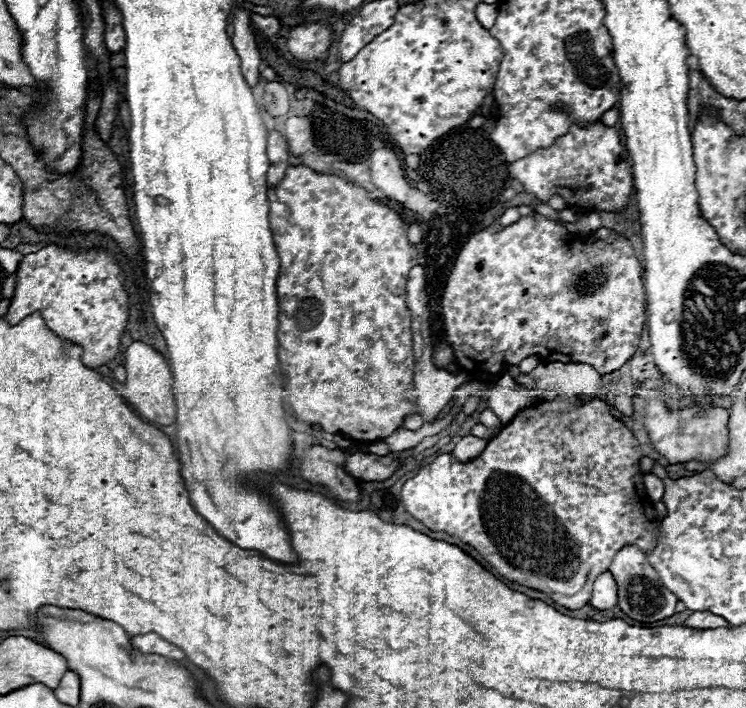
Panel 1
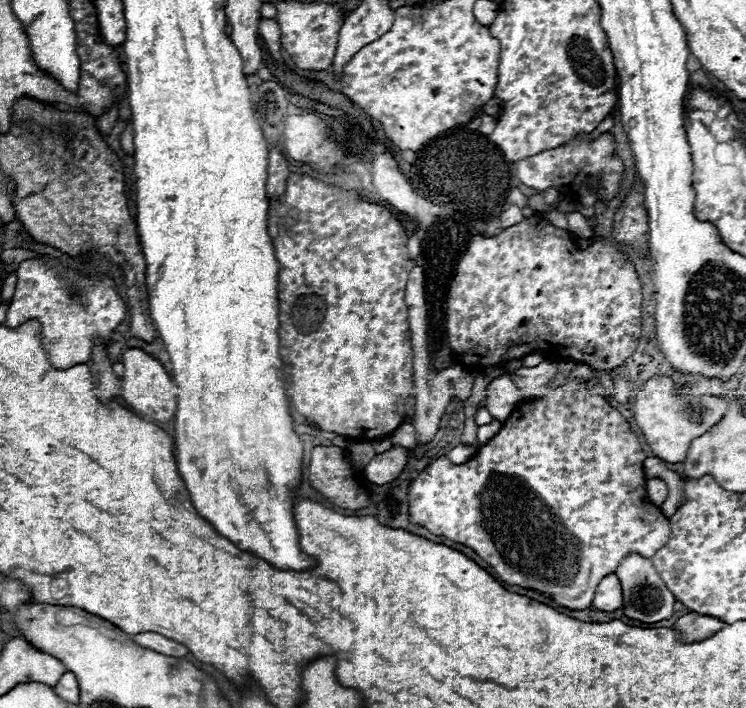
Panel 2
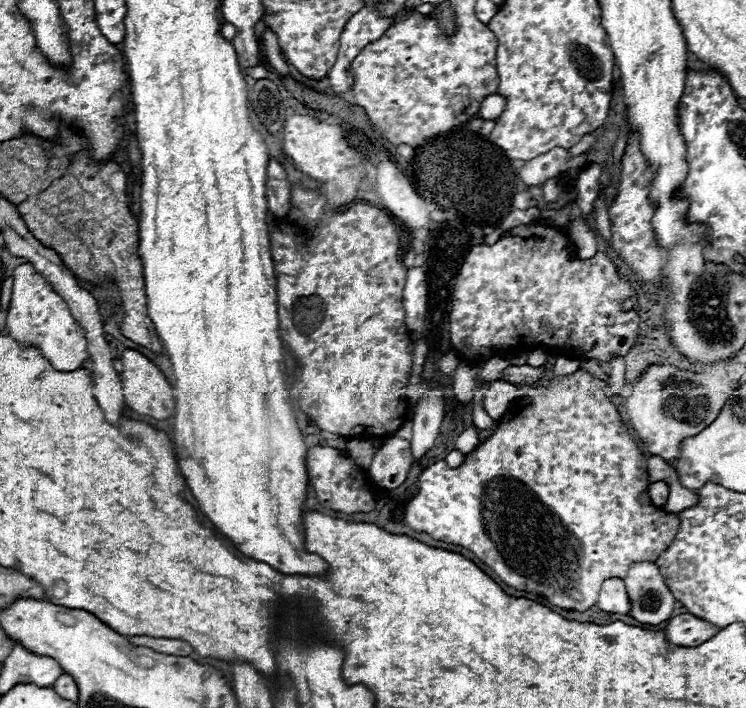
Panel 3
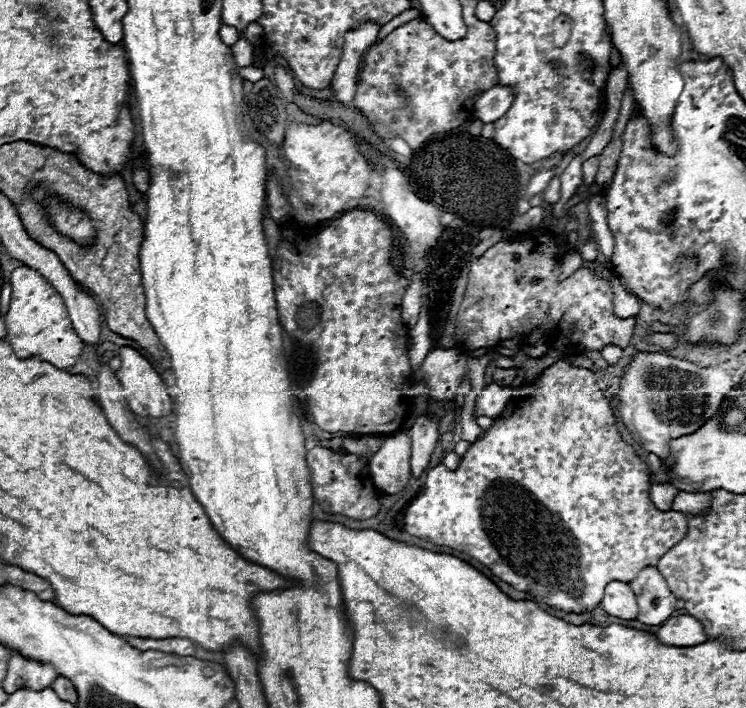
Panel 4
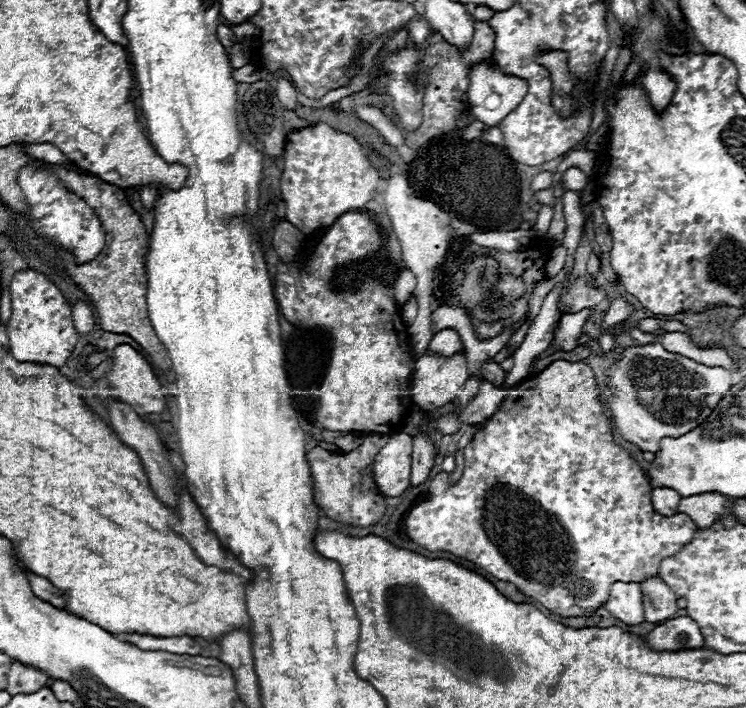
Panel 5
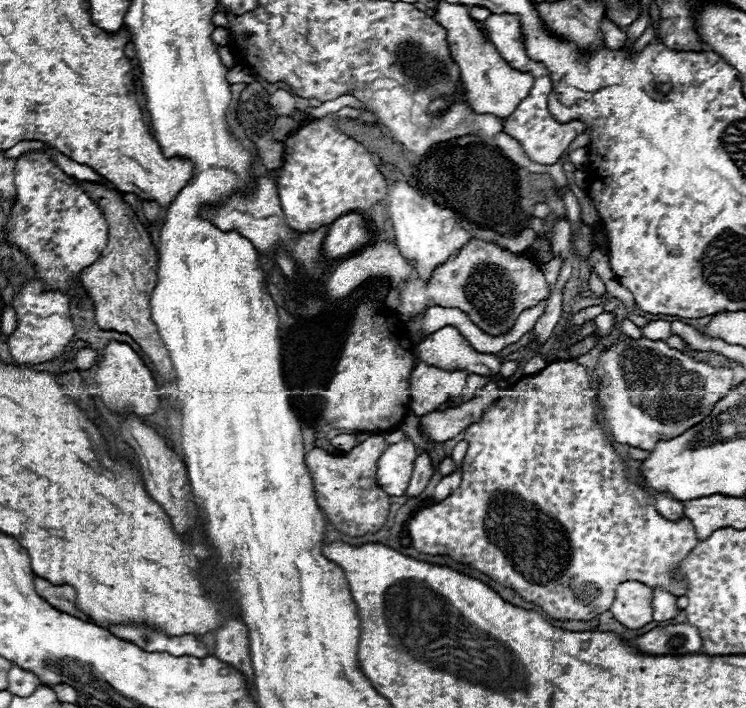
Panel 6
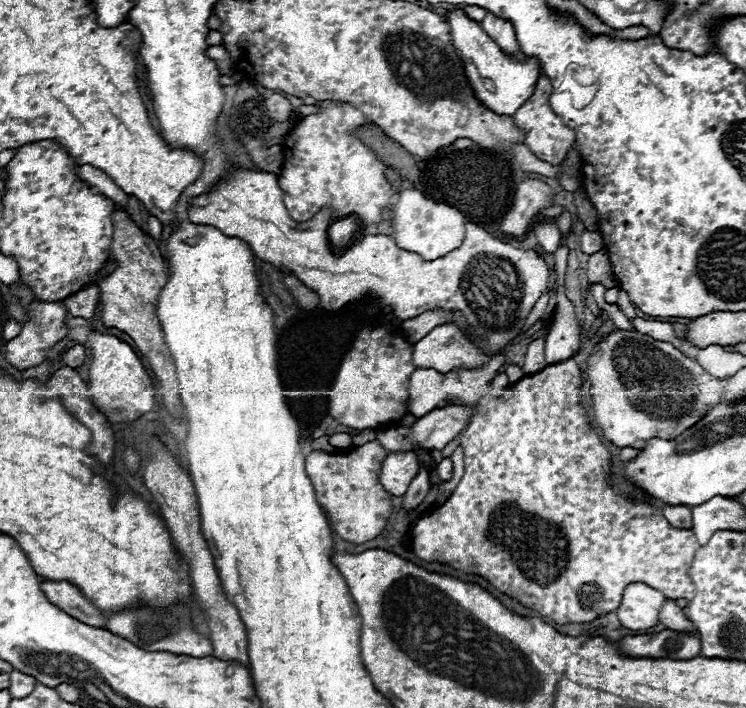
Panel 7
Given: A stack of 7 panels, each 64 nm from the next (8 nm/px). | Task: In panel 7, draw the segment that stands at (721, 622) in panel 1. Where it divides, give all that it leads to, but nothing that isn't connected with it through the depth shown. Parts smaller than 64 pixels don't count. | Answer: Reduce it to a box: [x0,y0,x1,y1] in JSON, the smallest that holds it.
[618,630,700,660]

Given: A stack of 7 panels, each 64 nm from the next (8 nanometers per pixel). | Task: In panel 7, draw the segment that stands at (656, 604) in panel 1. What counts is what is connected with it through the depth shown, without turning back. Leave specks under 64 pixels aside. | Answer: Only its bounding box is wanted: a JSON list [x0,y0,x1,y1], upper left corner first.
[658,598,698,634]

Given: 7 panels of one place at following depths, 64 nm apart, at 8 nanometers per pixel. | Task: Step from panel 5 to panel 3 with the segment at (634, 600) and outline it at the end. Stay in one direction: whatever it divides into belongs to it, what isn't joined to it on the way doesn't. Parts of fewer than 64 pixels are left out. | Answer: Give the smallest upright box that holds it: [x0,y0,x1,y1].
[596,578,630,614]

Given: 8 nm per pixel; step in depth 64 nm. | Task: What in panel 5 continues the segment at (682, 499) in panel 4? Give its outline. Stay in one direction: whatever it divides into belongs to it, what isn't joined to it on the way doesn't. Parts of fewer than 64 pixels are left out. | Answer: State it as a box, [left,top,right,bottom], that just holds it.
[678,492,728,526]

